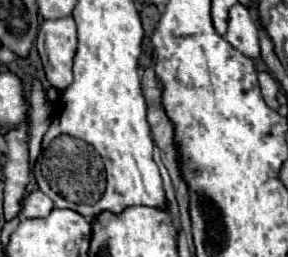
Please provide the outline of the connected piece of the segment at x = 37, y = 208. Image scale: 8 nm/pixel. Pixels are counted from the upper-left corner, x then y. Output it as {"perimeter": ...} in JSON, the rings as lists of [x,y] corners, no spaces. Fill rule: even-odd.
{"perimeter":[[[32,190],[30,196],[24,198],[24,208],[22,208],[22,214],[26,218],[44,218],[50,214],[50,210],[54,208],[52,200],[42,192],[42,190]]]}

